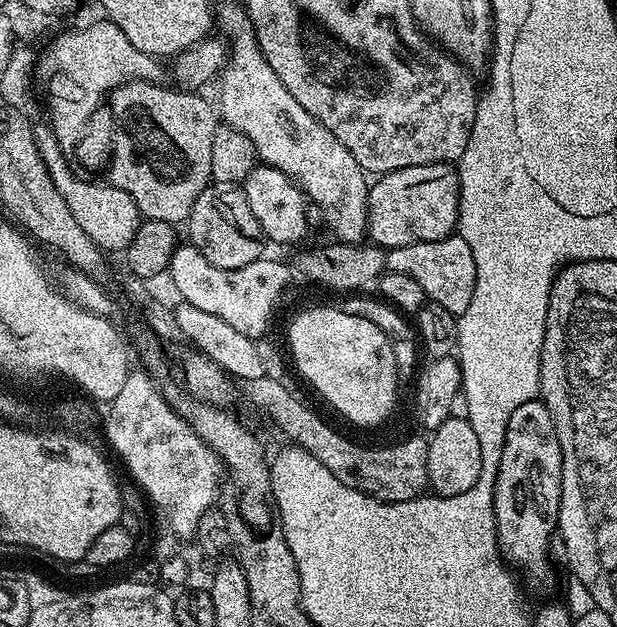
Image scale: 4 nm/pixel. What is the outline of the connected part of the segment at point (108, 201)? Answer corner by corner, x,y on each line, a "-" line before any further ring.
37,123
32,133
38,146
38,154
42,154
42,162
46,162
46,170
54,186
58,186
58,194
62,194
66,206
70,206
70,214
74,214
78,226
86,230
86,238
93,240
105,253
123,253
130,246
142,221
134,198
130,198
126,190
118,190
111,182
95,184
95,179
77,174
69,163
69,157
60,151
54,130
47,123

